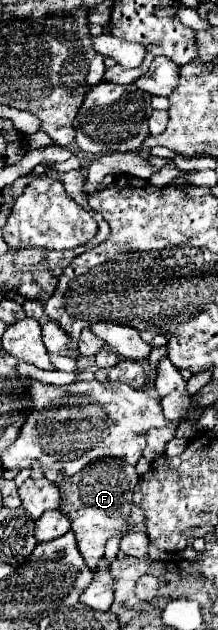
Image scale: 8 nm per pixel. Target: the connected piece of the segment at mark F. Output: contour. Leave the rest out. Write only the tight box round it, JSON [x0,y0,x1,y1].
[60,458,138,570]

